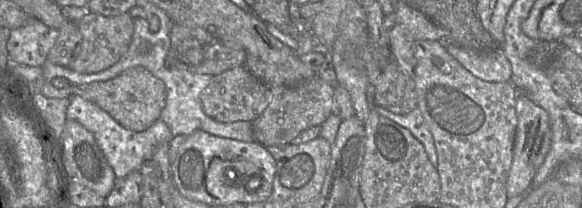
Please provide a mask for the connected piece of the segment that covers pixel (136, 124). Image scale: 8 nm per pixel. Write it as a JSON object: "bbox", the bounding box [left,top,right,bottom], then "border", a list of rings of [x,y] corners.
{"bbox":[42,66,167,132],"border":[[[142,66],[129,68],[110,80],[65,87],[67,89],[51,87],[47,82],[44,82],[42,94],[48,98],[66,98],[79,95],[101,107],[124,128],[135,132],[148,129],[156,120],[160,119],[167,99],[164,82]]]}

